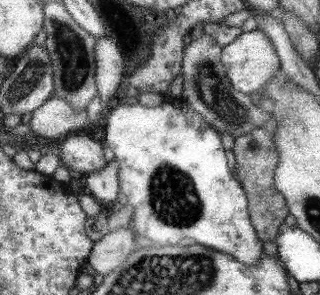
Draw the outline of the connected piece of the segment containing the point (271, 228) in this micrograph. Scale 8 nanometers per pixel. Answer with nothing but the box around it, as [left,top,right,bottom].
[233,128,290,242]

